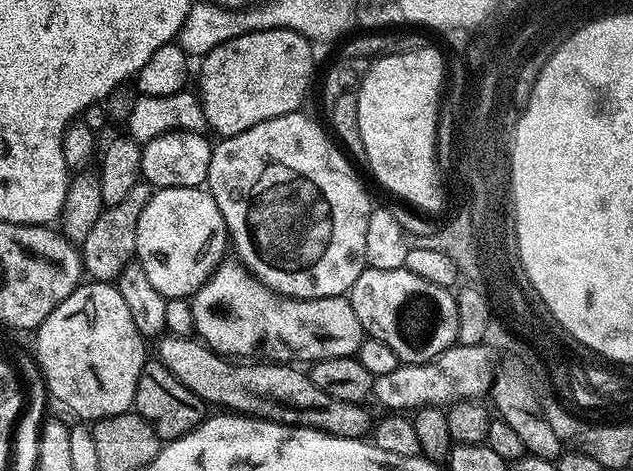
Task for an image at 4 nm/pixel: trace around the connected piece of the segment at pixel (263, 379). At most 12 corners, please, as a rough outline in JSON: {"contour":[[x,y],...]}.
{"contour":[[192,336],[156,356],[210,406],[362,439],[364,404],[289,363],[234,363]]}

